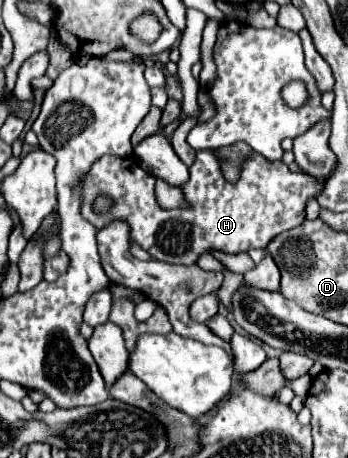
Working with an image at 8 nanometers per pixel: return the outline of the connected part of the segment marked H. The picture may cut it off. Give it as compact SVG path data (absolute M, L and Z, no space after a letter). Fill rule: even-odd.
M213 149L211 151L199 151L199 155L195 157L195 163L189 167L189 179L181 187L183 197L187 199L189 207L185 207L185 209L161 209L157 199L155 199L155 193L153 193L153 175L143 171L133 157L121 159L121 157L105 155L91 167L91 171L87 173L87 177L83 181L81 213L97 229L105 227L111 219L123 219L131 227L131 239L137 241L149 253L161 253L161 261L167 261L171 265L197 265L197 261L203 253L211 253L211 251L247 253L249 249L267 247L267 243L275 235L279 235L287 229L293 229L293 227L297 227L299 223L305 221L307 197L319 195L321 187L325 185L325 179L315 179L315 177L303 175L303 173L291 173L289 167L283 161L269 163L269 159L263 159L263 155L259 155L255 151L249 153L243 159L241 177L235 183L231 183L223 177L221 165L223 165L223 161L215 155ZM99 193L107 193L107 195L113 197L111 211L97 213L95 209L91 209L91 195L99 197Z

